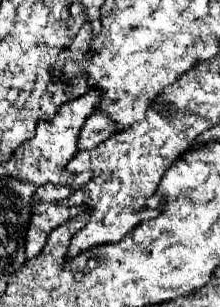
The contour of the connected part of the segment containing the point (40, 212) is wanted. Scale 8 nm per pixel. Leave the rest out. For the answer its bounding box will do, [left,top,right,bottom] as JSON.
[26,187,82,259]

